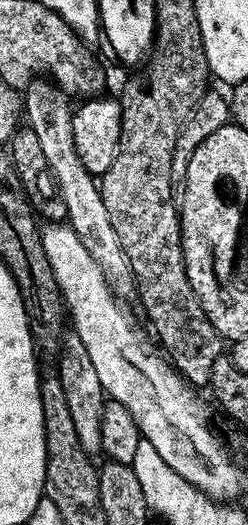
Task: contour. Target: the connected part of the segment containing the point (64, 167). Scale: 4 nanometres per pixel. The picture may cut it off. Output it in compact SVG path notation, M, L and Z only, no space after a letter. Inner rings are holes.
M44 76L33 77L22 94L22 110L26 115L26 124L37 134L42 153L50 163L50 172L54 172L60 195L68 209L67 225L80 237L82 244L86 244L90 256L94 256L94 260L108 277L108 284L113 291L120 296L128 293L131 295L134 279L130 260L118 240L118 232L114 232L114 224L110 224L110 216L100 195L97 179L90 172L86 172L86 168L82 168L82 160L78 160L72 127L74 106L68 102L71 102L69 95L65 94L55 81Z

